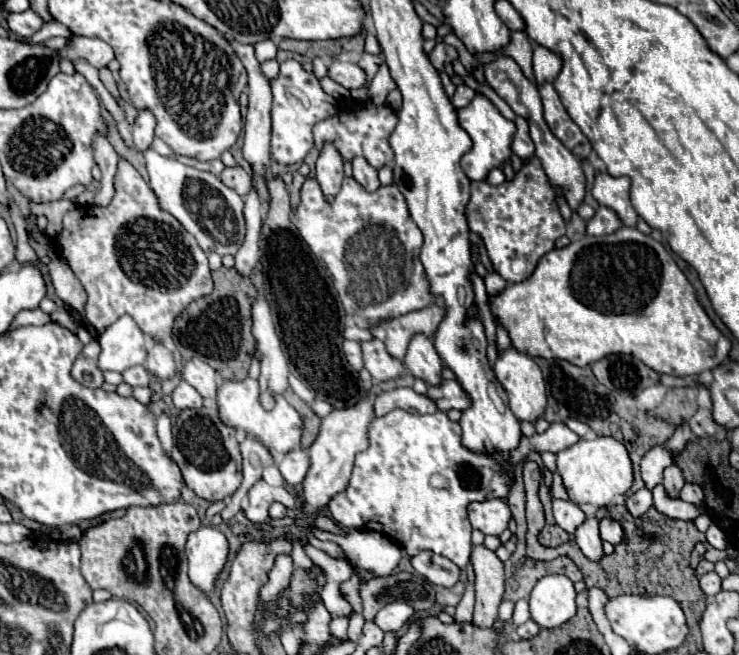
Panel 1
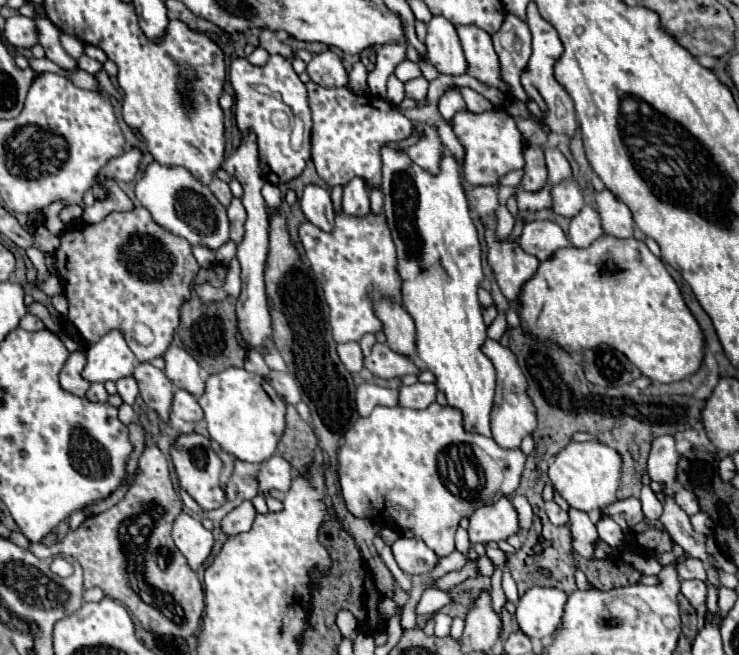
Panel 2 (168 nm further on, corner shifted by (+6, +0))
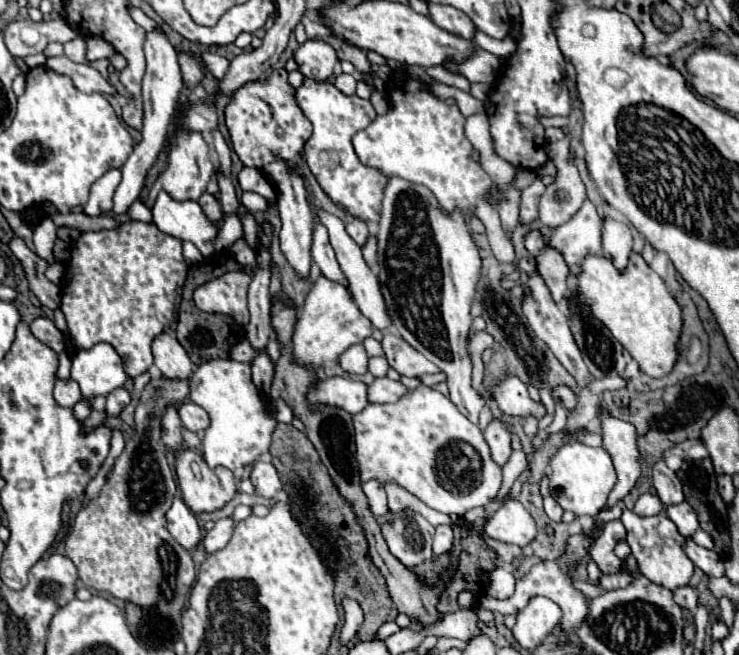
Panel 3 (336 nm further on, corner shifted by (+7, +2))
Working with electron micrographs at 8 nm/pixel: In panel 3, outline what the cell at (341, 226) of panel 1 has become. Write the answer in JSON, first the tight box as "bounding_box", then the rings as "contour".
{"bounding_box":[291,275,371,369],"contour":[[[319,275],[319,279],[307,295],[303,309],[297,313],[291,337],[293,363],[307,369],[319,369],[329,361],[337,361],[337,357],[349,345],[361,343],[365,337],[371,337],[371,331],[371,321],[367,321],[367,317],[359,313],[359,307],[353,303],[349,289],[343,289],[343,285],[335,285],[333,281],[327,281],[323,275]]]}

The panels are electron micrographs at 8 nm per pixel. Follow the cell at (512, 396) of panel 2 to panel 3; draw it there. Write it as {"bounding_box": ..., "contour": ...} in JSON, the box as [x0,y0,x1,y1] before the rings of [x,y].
{"bounding_box":[483,421,511,465],"contour":[[[491,421],[483,433],[489,449],[491,449],[491,459],[497,463],[497,465],[505,465],[509,461],[509,455],[511,455],[511,433],[509,429],[499,423],[499,421]]]}

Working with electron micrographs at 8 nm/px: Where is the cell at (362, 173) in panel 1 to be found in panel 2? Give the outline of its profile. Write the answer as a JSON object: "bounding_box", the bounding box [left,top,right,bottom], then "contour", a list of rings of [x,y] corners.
{"bounding_box":[342,177,370,215],"contour":[[[354,177],[344,185],[344,197],[342,197],[342,209],[350,215],[366,215],[370,211],[368,201],[368,189],[364,185],[362,177]]]}

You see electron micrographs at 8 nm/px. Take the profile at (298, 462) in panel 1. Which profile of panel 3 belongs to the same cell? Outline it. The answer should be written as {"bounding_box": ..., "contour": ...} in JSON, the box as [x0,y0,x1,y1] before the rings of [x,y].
{"bounding_box":[251,461,279,499],"contour":[[[255,461],[251,471],[251,483],[255,487],[255,495],[263,499],[271,499],[277,495],[279,489],[279,475],[275,473],[275,467],[265,461]]]}

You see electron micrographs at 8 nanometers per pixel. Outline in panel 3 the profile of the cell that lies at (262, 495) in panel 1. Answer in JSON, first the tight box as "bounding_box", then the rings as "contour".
{"bounding_box":[199,517,233,555],"contour":[[[225,517],[225,519],[219,519],[215,523],[215,527],[203,535],[199,545],[209,555],[209,553],[215,553],[215,551],[223,549],[229,543],[231,535],[233,535],[233,521],[229,517]]]}

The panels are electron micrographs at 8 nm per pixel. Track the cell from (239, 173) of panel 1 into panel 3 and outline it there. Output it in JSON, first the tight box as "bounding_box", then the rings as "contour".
{"bounding_box":[197,193,223,223],"contour":[[[203,193],[203,195],[199,197],[197,203],[201,205],[201,209],[203,209],[203,213],[205,213],[205,217],[207,217],[209,221],[213,221],[213,223],[221,221],[221,217],[223,217],[223,213],[221,213],[221,205],[219,205],[219,201],[217,201],[213,195]]]}

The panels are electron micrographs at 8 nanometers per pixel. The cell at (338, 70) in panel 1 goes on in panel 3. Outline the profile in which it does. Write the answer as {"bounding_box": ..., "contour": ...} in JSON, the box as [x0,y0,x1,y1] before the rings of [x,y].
{"bounding_box":[293,39,337,81],"contour":[[[307,39],[295,49],[293,59],[297,63],[297,71],[303,77],[313,81],[327,81],[333,75],[337,53],[329,43],[321,39]]]}

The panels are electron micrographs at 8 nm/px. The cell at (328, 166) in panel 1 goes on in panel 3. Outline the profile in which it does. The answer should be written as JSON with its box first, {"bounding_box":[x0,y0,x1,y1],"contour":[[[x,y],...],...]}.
{"bounding_box":[313,225,349,287],"contour":[[[315,225],[315,233],[313,233],[313,261],[319,267],[319,271],[329,279],[335,281],[343,287],[349,287],[349,281],[343,277],[343,271],[339,269],[339,263],[335,261],[335,253],[327,241],[327,229],[323,229],[323,225]]]}

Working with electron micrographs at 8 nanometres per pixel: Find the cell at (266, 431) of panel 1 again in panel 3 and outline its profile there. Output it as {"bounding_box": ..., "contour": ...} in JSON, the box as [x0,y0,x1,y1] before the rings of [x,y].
{"bounding_box":[189,359,277,471],"contour":[[[211,359],[199,365],[189,381],[189,399],[201,405],[211,417],[211,425],[205,429],[201,443],[203,459],[211,469],[221,465],[235,471],[237,463],[249,465],[261,453],[269,451],[271,435],[275,431],[277,421],[271,415],[267,397],[263,397],[255,389],[251,381],[251,369],[247,363],[237,363],[231,359]]]}

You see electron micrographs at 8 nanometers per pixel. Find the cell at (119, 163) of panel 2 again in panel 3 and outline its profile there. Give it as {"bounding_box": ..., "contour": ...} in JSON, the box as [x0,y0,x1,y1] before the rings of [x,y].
{"bounding_box":[83,169,119,217],"contour":[[[111,169],[99,181],[95,181],[83,213],[89,217],[107,215],[111,211],[111,193],[115,193],[115,185],[119,185],[119,169]]]}

